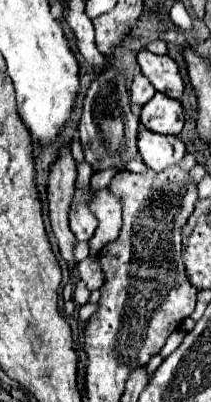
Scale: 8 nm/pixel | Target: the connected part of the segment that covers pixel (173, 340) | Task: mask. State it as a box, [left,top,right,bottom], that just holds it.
[160,328,186,358]

